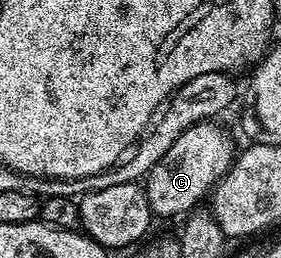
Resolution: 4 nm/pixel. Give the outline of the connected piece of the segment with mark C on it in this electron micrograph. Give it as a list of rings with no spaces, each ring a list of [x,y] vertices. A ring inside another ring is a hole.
[[[214,119],[202,120],[188,127],[168,147],[164,159],[156,163],[144,178],[146,198],[150,204],[150,212],[155,218],[178,217],[189,214],[199,208],[205,195],[225,177],[230,166],[234,164],[236,148],[230,133]]]

